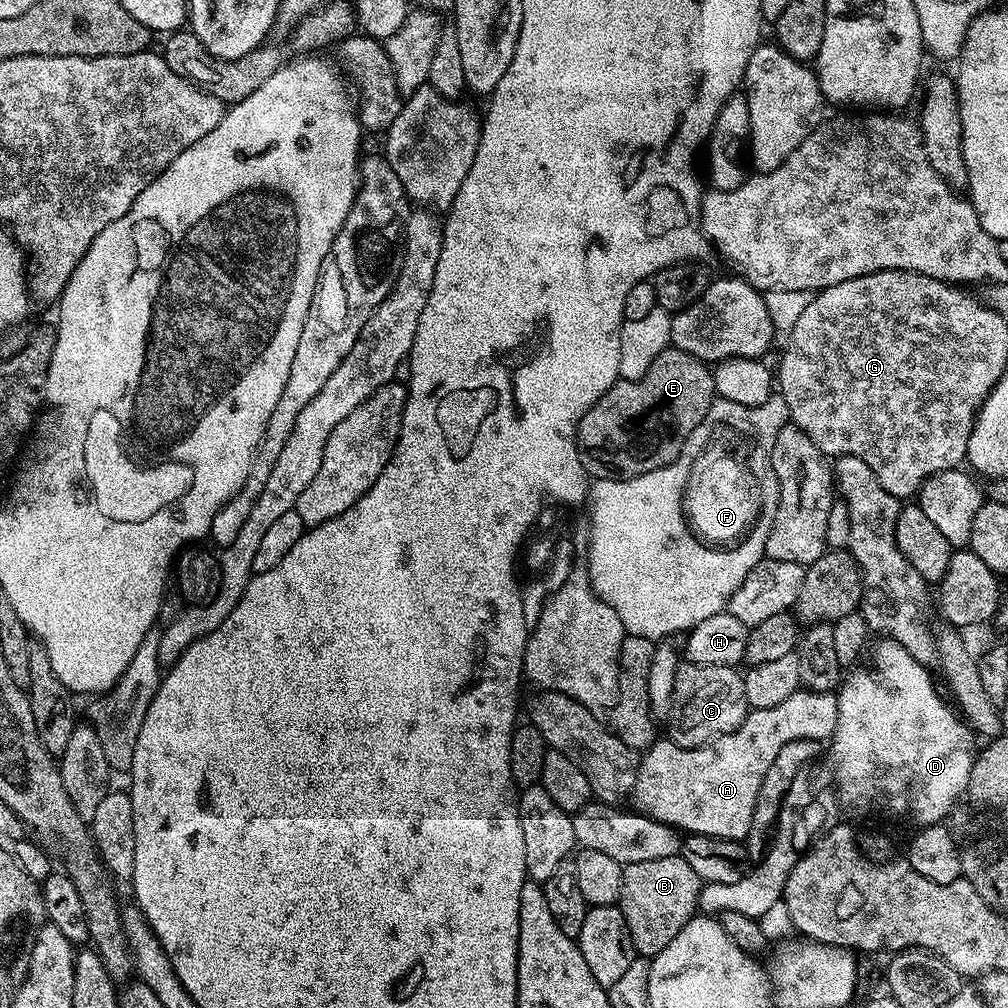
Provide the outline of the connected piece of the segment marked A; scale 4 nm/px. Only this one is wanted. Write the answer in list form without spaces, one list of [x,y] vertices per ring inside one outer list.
[[[801,690],[790,694],[786,702],[770,706],[770,710],[751,709],[736,732],[719,736],[711,744],[703,744],[701,748],[683,748],[667,738],[657,739],[656,743],[640,756],[640,769],[636,775],[636,784],[632,788],[631,803],[636,803],[635,807],[643,815],[669,824],[684,834],[747,841],[758,789],[762,787],[762,778],[766,775],[766,770],[770,770],[778,750],[782,750],[786,742],[794,742],[798,738],[831,741],[838,726],[839,709],[840,701],[833,693]]]

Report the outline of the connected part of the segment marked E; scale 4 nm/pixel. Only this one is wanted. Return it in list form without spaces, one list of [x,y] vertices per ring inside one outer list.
[[[670,346],[640,380],[617,380],[576,427],[578,458],[589,477],[630,480],[674,462],[717,399],[712,373],[705,361]]]

